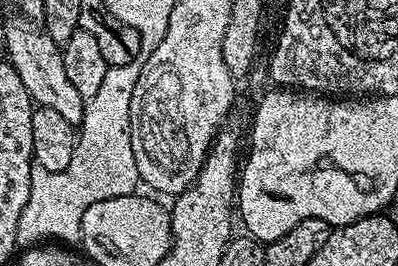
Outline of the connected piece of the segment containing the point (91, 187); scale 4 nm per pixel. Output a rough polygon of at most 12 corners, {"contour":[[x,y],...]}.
{"contour":[[143,65],[109,67],[64,172],[33,167],[21,249],[80,240],[94,202],[141,187],[130,102]]}

